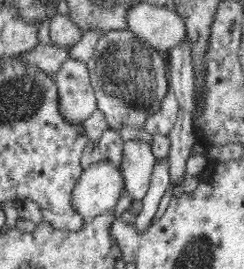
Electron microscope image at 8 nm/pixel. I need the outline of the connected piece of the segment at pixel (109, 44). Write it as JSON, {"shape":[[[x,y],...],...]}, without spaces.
{"shape":[[[129,29],[109,30],[100,37],[92,57],[86,62],[90,79],[96,92],[98,109],[103,112],[107,125],[119,132],[122,126],[143,128],[151,114],[155,114],[169,91],[170,82],[167,76],[166,56],[149,46],[147,41],[136,37]]]}

